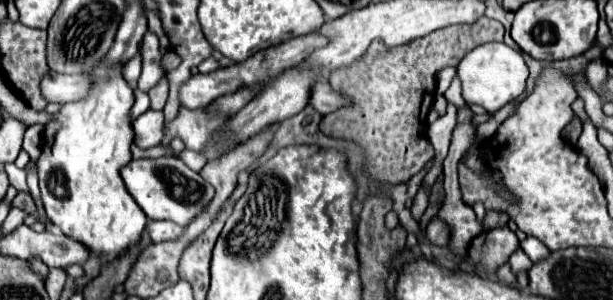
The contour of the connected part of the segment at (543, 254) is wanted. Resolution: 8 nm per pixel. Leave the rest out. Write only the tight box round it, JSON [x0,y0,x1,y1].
[520,237,550,263]

